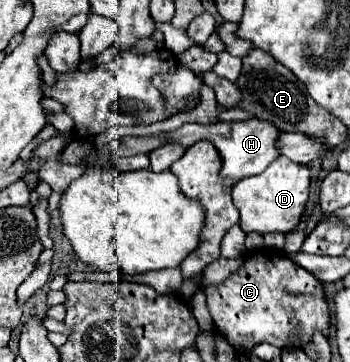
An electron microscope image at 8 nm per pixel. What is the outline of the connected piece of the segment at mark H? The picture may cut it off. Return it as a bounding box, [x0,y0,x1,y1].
[163,118,279,180]

